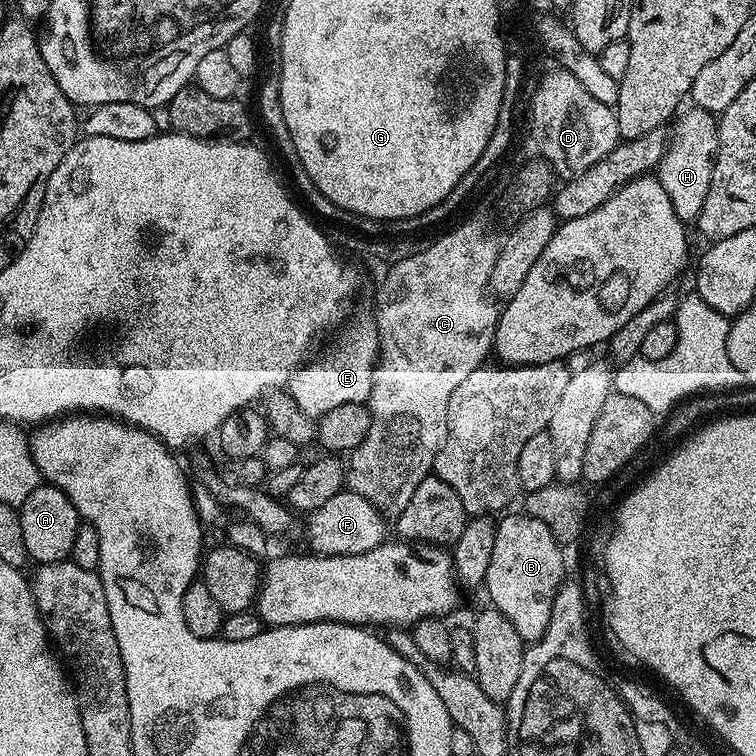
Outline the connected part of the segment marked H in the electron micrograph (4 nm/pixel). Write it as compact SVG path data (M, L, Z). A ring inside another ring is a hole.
M695 106L689 109L689 112L681 111L675 117L664 157L658 165L658 179L662 182L662 190L666 190L670 206L674 206L674 214L678 214L678 218L685 222L695 221L706 202L706 194L710 194L710 178L714 174L718 150L717 117Z

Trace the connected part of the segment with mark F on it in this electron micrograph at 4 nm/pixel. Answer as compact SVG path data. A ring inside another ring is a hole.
M345 490L334 494L330 502L318 506L318 510L307 513L308 544L313 553L322 556L353 556L366 554L366 550L374 550L385 543L385 517L362 494Z

